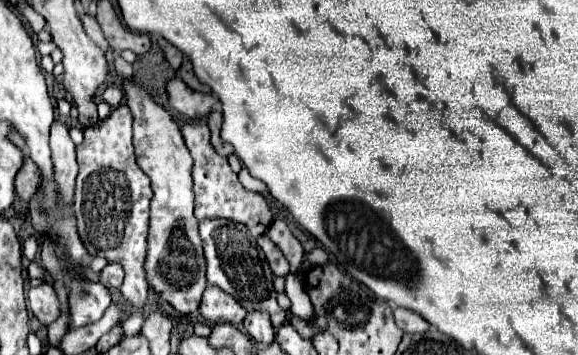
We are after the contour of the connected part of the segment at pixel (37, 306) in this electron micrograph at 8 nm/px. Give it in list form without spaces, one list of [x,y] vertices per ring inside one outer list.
[[[41,283],[39,287],[29,289],[29,309],[43,325],[49,325],[59,317],[59,299],[51,283]]]

